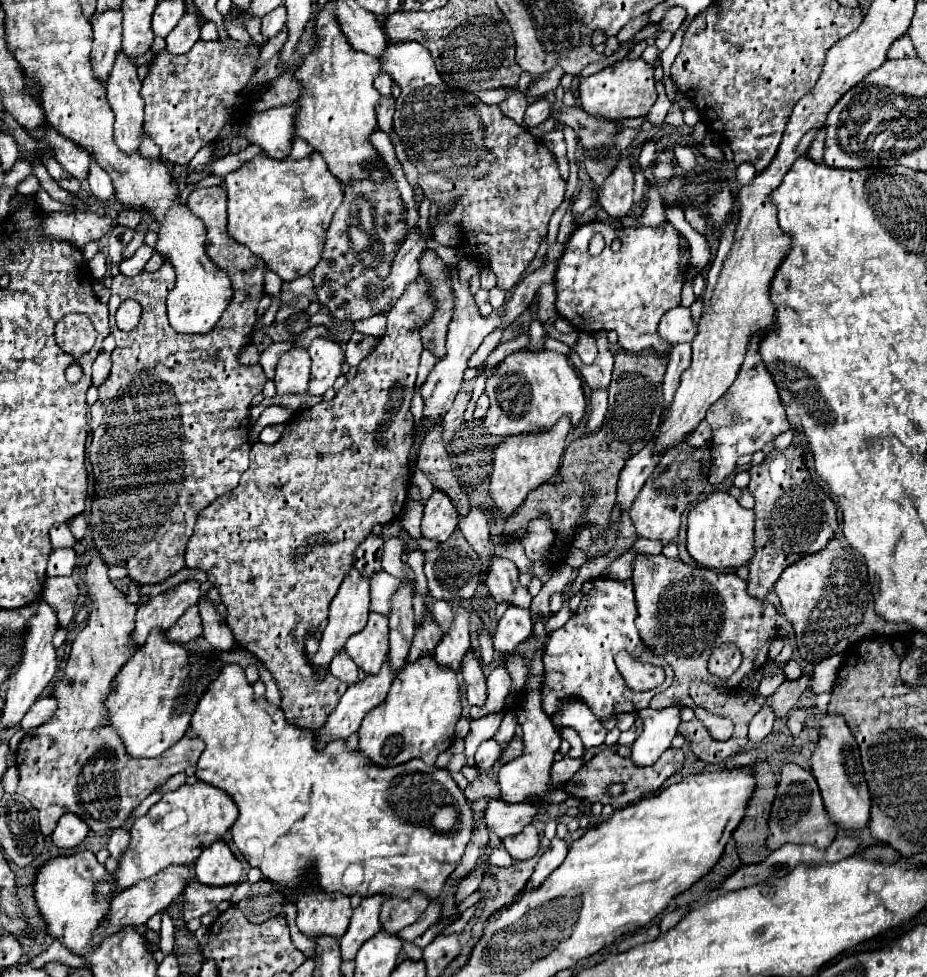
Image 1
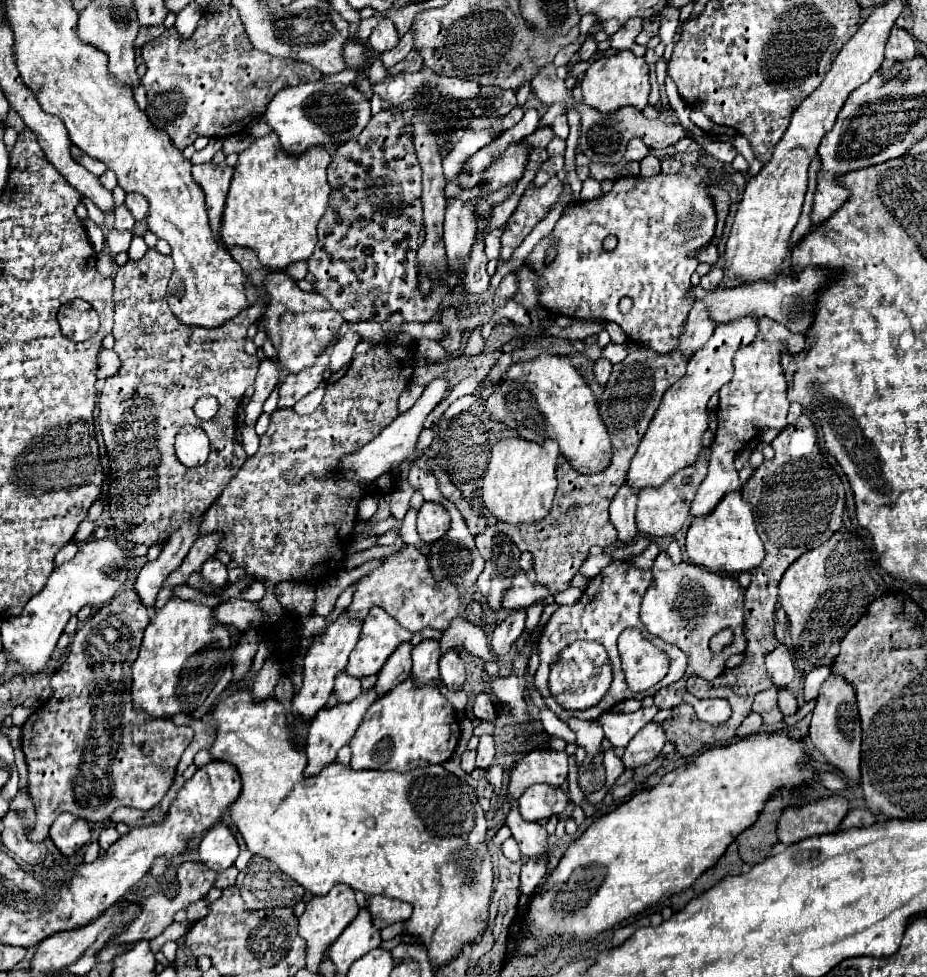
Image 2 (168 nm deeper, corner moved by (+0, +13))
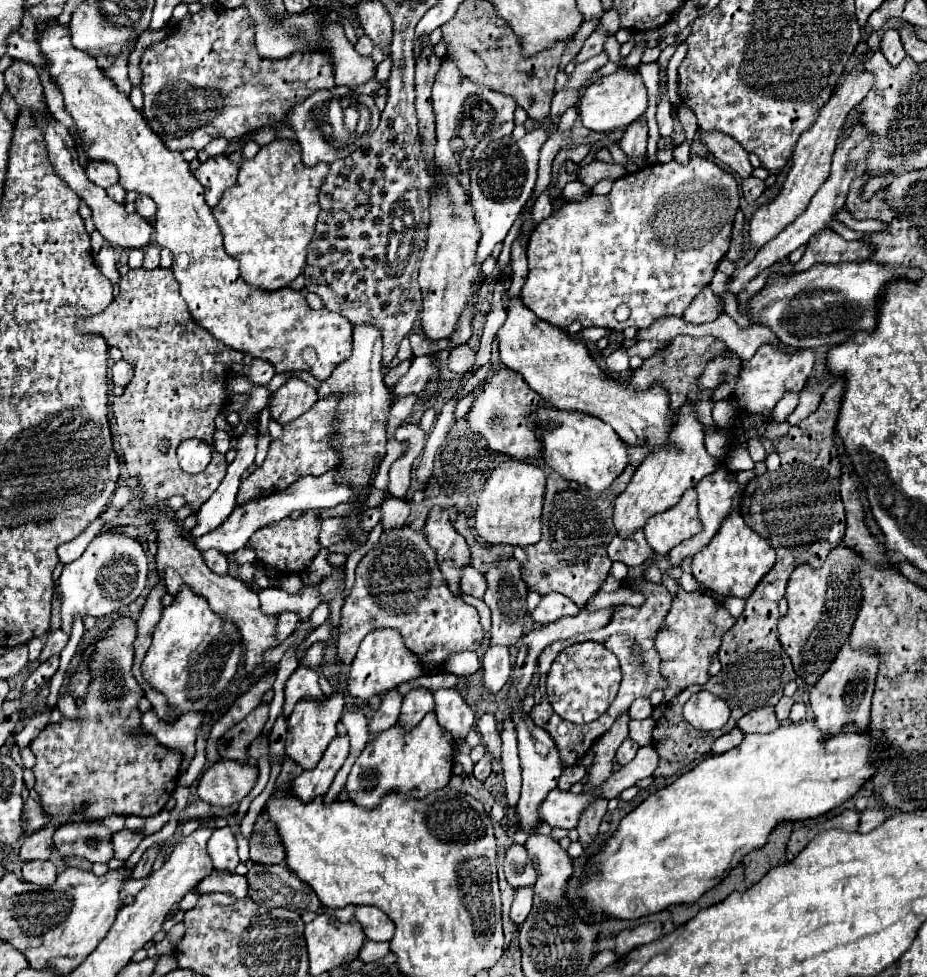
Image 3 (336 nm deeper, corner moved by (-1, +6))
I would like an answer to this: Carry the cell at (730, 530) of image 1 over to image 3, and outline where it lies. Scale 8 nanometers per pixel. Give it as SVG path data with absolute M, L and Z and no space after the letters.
M732 510L710 544L692 556L692 574L704 588L716 594L748 598L760 578L774 566L774 560L776 556L770 544L766 544L762 536L748 528L738 510Z

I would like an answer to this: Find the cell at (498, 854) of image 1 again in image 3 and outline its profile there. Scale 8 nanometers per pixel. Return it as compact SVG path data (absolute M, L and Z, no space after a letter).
M512 844L506 850L506 858L504 858L504 874L510 886L514 888L522 888L522 886L530 886L536 882L536 872L532 866L530 856L526 854L526 848L520 844Z

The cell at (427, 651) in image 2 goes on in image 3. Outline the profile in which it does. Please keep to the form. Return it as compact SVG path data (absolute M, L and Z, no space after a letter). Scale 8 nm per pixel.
M422 686L412 688L404 696L404 704L402 704L398 724L402 724L406 730L410 730L412 726L416 726L432 710L434 710L434 694L432 694L432 690L422 688Z

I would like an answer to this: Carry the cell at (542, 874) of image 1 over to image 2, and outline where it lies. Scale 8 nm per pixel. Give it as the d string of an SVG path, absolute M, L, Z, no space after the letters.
M527 859L521 867L521 883L519 883L519 893L523 899L527 899L537 883L545 877L547 873L547 861L543 859Z

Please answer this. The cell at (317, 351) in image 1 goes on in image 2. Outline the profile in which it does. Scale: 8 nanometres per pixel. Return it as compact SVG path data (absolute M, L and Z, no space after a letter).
M331 349L323 351L317 363L309 369L283 375L279 383L279 407L293 407L301 397L309 395L313 389L319 387L319 383L323 381L323 371L329 365L329 353Z

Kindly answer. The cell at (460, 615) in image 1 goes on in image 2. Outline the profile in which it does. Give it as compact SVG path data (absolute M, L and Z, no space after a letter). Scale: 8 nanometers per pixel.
M449 649L439 659L439 669L441 669L441 681L447 689L451 689L451 691L461 691L463 689L465 663L463 663L461 655L457 655L453 649Z

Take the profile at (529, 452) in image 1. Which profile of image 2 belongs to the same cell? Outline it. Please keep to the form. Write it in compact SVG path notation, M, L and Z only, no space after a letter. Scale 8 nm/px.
M503 439L493 445L491 459L485 471L481 499L489 513L503 523L537 523L547 517L555 495L555 467L559 447L557 441L545 441L545 445L527 439Z

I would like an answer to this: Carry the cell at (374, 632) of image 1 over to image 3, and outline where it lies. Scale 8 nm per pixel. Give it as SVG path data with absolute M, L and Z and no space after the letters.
M376 628L366 634L366 638L362 640L362 644L350 664L346 690L350 696L368 700L374 694L382 694L394 686L414 680L418 676L422 676L422 666L418 662L418 656L406 648L402 634L394 628Z

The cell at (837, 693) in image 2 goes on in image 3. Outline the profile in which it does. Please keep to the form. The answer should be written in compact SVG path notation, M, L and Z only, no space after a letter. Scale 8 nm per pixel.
M844 644L830 664L826 676L810 690L810 706L816 716L816 726L820 732L838 734L846 728L846 724L854 724L860 732L866 730L870 720L870 698L874 690L874 676L878 670L878 660L872 652L854 652L848 644Z

